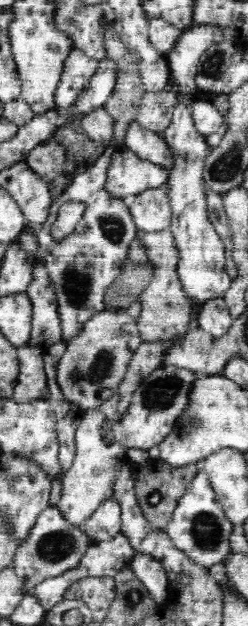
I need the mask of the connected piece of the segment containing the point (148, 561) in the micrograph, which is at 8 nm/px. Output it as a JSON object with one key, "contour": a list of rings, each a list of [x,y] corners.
{"contour":[[[138,552],[131,566],[158,602],[162,603],[169,597],[167,569],[153,554]]]}

